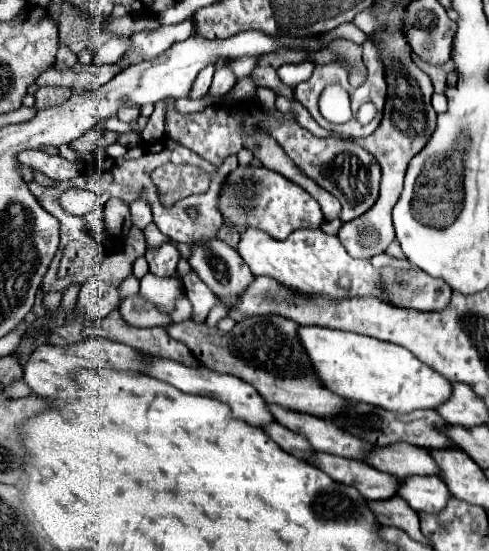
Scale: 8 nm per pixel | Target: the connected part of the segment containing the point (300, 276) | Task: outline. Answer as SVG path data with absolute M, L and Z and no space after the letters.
M247 227L241 233L241 239L237 243L237 251L239 251L243 261L249 265L249 269L255 275L269 275L269 277L277 279L279 283L283 283L283 285L287 285L291 289L299 289L303 293L321 293L321 295L327 295L331 299L375 297L377 295L381 301L387 301L387 297L383 295L383 291L379 287L379 271L367 259L351 257L335 235L327 235L321 229L297 229L285 241L277 241L277 239L273 239L271 235L267 235L261 229Z

